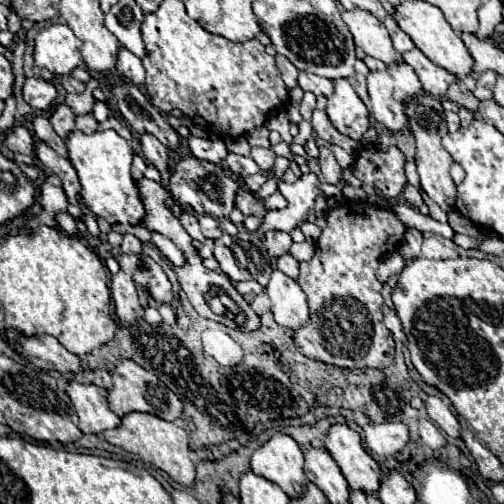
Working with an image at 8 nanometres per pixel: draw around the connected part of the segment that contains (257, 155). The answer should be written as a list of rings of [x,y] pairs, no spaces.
[[[253,147],[253,149],[251,149],[251,159],[253,159],[263,171],[267,171],[267,169],[271,169],[273,163],[275,163],[275,153],[273,153],[271,149]]]

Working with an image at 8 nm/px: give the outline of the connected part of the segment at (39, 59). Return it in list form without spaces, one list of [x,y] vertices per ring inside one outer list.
[[[53,23],[35,37],[35,65],[53,75],[69,75],[81,65],[81,41],[67,25]]]

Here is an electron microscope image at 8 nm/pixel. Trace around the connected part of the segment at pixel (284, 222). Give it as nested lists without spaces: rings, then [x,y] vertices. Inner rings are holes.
[[[315,173],[303,175],[295,183],[279,183],[279,191],[287,199],[285,209],[271,209],[265,213],[263,223],[259,225],[257,231],[253,231],[255,237],[265,239],[267,231],[285,231],[291,233],[295,227],[299,227],[305,221],[315,223],[315,213],[313,213],[313,203],[315,197],[319,195],[319,179]]]

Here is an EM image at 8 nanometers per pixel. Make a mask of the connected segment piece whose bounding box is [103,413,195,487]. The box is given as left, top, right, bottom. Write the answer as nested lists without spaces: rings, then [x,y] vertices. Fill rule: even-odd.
[[[129,413],[123,417],[121,427],[105,431],[103,437],[111,445],[117,445],[129,453],[135,453],[145,465],[153,465],[153,467],[163,469],[179,485],[183,485],[183,487],[195,485],[195,463],[191,461],[189,435],[177,423],[163,421],[163,419],[149,415],[149,413]]]

